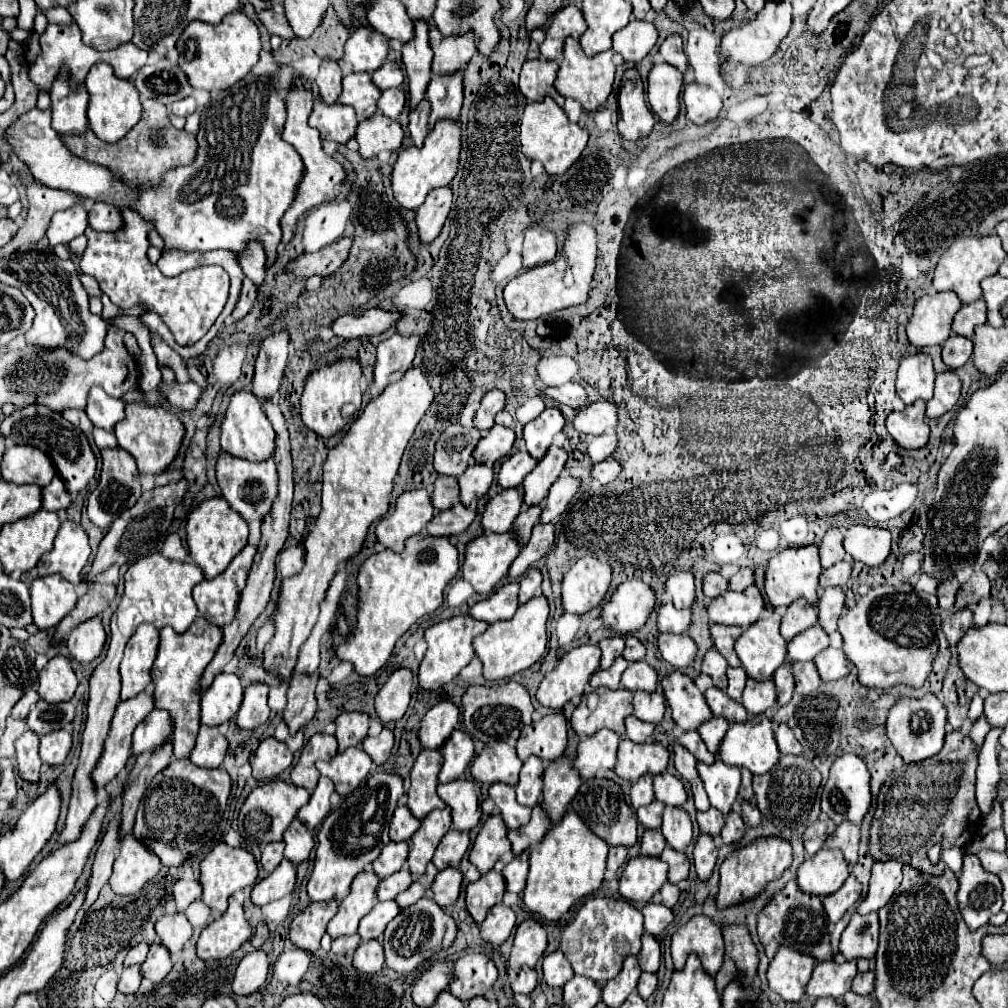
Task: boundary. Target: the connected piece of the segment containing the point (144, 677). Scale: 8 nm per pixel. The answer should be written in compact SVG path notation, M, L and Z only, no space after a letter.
M144 623L136 629L134 637L128 641L122 663L122 693L120 699L132 699L150 685L150 669L156 659L158 649L158 629L150 623Z

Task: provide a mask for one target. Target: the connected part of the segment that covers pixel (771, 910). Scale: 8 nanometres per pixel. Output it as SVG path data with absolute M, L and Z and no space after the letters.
M790 881L780 893L774 895L774 899L758 915L758 937L766 949L768 959L776 955L776 949L780 949L780 945L788 945L804 955L814 957L816 961L824 961L824 959L832 959L834 955L830 947L828 925L830 921L822 909L820 899L816 895L802 893L796 881Z

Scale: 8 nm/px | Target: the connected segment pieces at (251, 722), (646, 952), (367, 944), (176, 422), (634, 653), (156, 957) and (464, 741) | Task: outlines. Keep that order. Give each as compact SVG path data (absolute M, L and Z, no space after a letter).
M264 683L246 685L242 705L240 705L240 709L238 709L236 717L234 717L236 725L240 729L248 729L248 731L260 727L270 715L266 699L268 699L268 685L264 685Z
M644 933L642 935L642 949L640 949L640 955L638 955L642 971L656 973L658 967L660 967L660 959L662 959L660 943L650 933Z
M362 941L354 951L354 967L362 973L378 973L384 967L384 951L382 943L376 941Z
M128 403L126 419L114 427L114 435L118 439L118 445L136 459L138 471L142 475L158 475L166 471L176 459L184 439L184 425L174 413L166 411L166 407L156 407L146 403Z
M628 635L628 637L626 637L626 649L624 649L622 657L624 657L626 661L632 663L632 661L642 661L644 655L646 655L646 647L644 647L644 643L642 643L640 639Z
M152 943L146 961L142 963L142 975L154 983L160 983L172 969L172 959L168 949L164 949L164 945L160 943Z
M456 729L448 743L444 745L442 749L442 755L444 755L444 765L440 769L440 783L448 783L448 781L454 781L458 777L464 775L466 767L470 765L472 757L474 757L474 743L472 743L472 737L460 729Z

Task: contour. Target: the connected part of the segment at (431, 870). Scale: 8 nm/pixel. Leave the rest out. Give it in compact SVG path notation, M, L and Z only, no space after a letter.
M428 863L426 873L420 875L420 877L416 877L416 879L412 881L412 885L410 885L404 893L400 893L400 897L396 897L398 907L404 909L404 907L410 907L412 903L416 903L416 901L432 887L432 881L436 879L436 873L438 873L438 869L436 869L432 863Z

